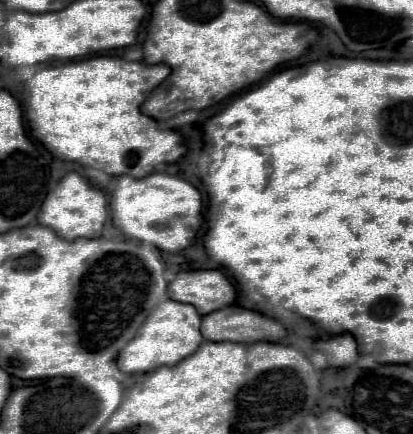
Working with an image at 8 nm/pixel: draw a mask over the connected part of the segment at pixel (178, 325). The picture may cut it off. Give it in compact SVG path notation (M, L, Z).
M165 299L149 313L145 323L139 327L137 335L119 351L117 367L123 373L149 373L163 365L177 365L181 359L197 351L203 337L199 331L201 315L193 305L181 305L173 299Z

